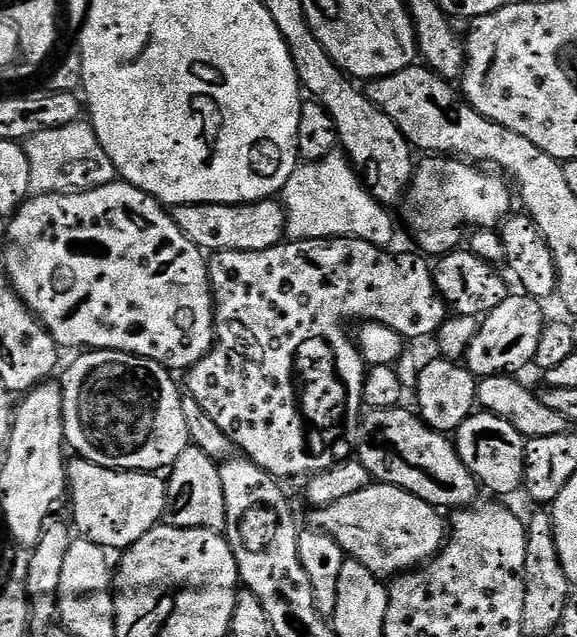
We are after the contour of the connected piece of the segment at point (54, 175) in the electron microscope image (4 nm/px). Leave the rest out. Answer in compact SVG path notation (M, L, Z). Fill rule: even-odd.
M81 120L62 128L50 128L23 143L30 164L31 193L62 194L74 190L93 190L117 181L116 165L106 156L106 148L98 144L91 121Z

